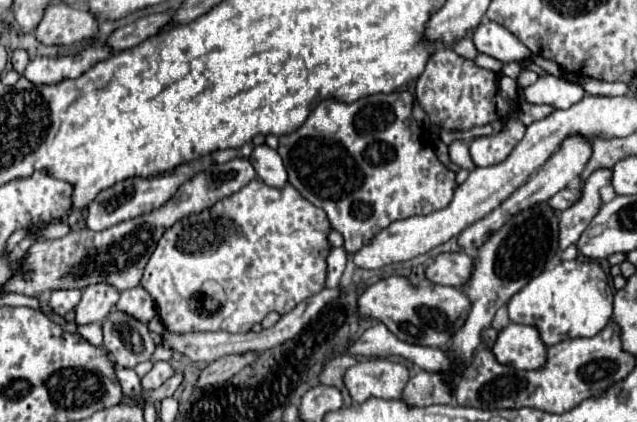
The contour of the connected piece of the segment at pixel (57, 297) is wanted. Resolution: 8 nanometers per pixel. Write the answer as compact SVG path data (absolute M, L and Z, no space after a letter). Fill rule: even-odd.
M69 289L69 291L53 291L51 299L49 299L49 305L57 315L65 315L67 311L77 307L79 299L81 299L81 291L73 291L73 289Z

